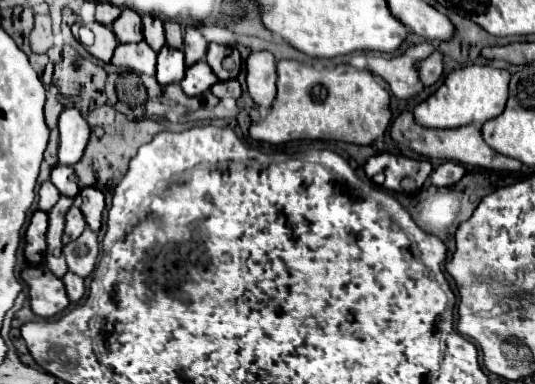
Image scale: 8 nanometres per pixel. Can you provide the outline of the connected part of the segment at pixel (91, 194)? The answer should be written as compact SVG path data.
M84 187L78 197L74 197L74 205L78 205L88 221L88 227L98 231L102 225L102 211L104 211L104 195L96 187Z

